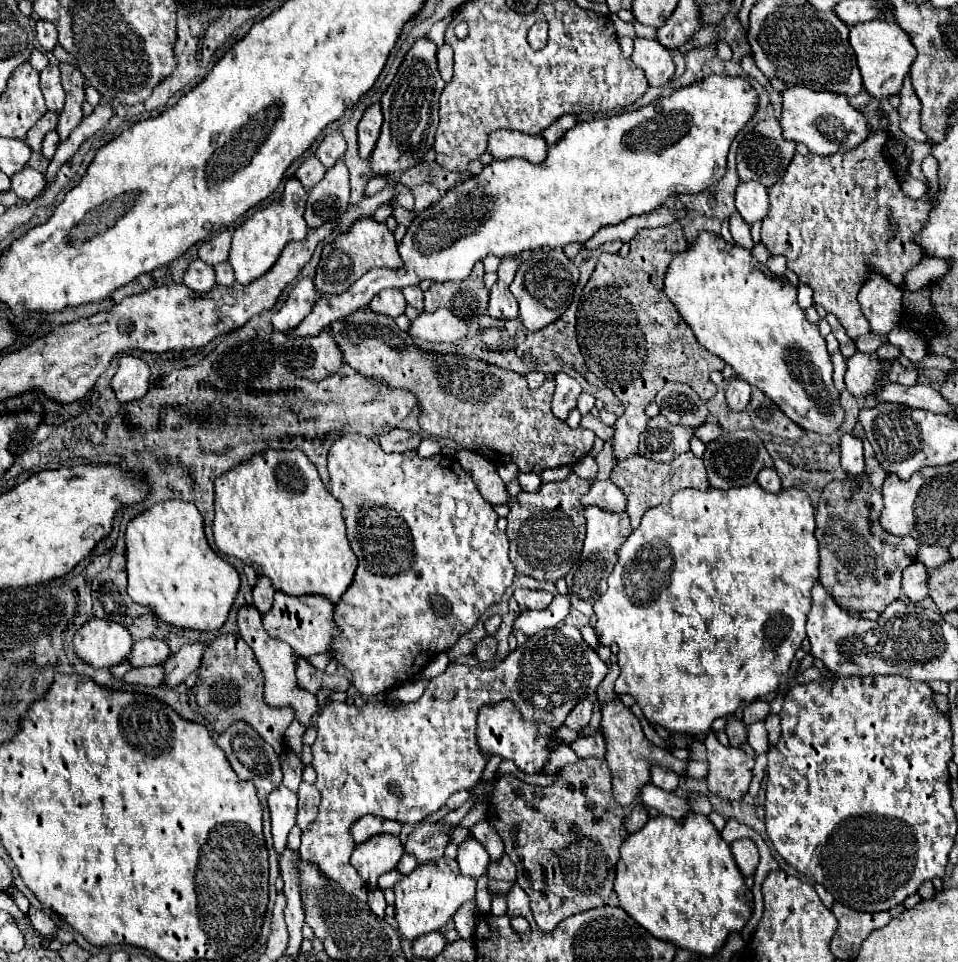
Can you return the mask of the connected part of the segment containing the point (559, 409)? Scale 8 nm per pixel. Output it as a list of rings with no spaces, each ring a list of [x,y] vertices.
[[[556,373],[554,381],[556,381],[556,393],[554,393],[554,401],[552,401],[552,413],[558,419],[566,419],[570,409],[576,407],[576,399],[582,393],[582,389],[576,379],[572,379],[570,375],[564,375],[564,373]]]

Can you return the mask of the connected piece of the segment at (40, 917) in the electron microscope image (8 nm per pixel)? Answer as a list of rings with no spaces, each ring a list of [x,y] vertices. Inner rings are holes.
[[[30,907],[28,915],[30,915],[32,925],[34,925],[44,937],[48,937],[50,941],[56,939],[56,931],[58,931],[58,927],[56,927],[56,923],[52,921],[52,917],[48,917],[42,909],[34,909],[34,907]]]

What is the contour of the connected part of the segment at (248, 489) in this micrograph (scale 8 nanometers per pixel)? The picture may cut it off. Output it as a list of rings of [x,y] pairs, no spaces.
[[[300,449],[260,451],[252,459],[216,477],[214,483],[214,543],[220,553],[252,565],[258,577],[268,577],[274,589],[288,595],[320,593],[338,603],[354,579],[356,555],[352,553],[342,519],[342,503],[320,481],[314,463]]]

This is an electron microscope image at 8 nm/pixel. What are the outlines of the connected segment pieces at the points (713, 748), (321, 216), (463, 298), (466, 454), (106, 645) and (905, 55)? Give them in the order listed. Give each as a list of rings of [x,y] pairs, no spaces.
[[[714,731],[706,733],[708,747],[708,791],[724,799],[742,799],[748,793],[754,759],[742,749],[724,747],[718,743]]]
[[[340,159],[330,167],[324,179],[308,191],[308,203],[304,219],[310,229],[318,229],[324,223],[344,215],[350,207],[350,187],[348,187],[348,169]]]
[[[476,263],[470,277],[464,281],[432,283],[424,291],[424,309],[436,311],[440,307],[458,313],[462,319],[476,319],[488,307],[488,289],[484,287],[484,267]]]
[[[460,449],[456,453],[458,463],[464,467],[464,471],[468,471],[474,479],[474,483],[478,485],[482,497],[490,503],[490,505],[508,505],[510,503],[510,493],[506,483],[500,479],[496,467],[484,459],[478,453]]]
[[[106,619],[86,621],[74,635],[76,653],[92,667],[114,667],[128,657],[134,639],[124,625]]]
[[[882,15],[880,19],[874,19],[870,23],[852,25],[850,27],[850,45],[858,59],[864,89],[874,99],[898,95],[898,91],[902,87],[902,79],[908,75],[908,71],[916,59],[916,49],[912,47],[912,41],[908,39],[908,35],[904,35],[904,31],[900,31],[900,25],[894,21],[894,17]]]

